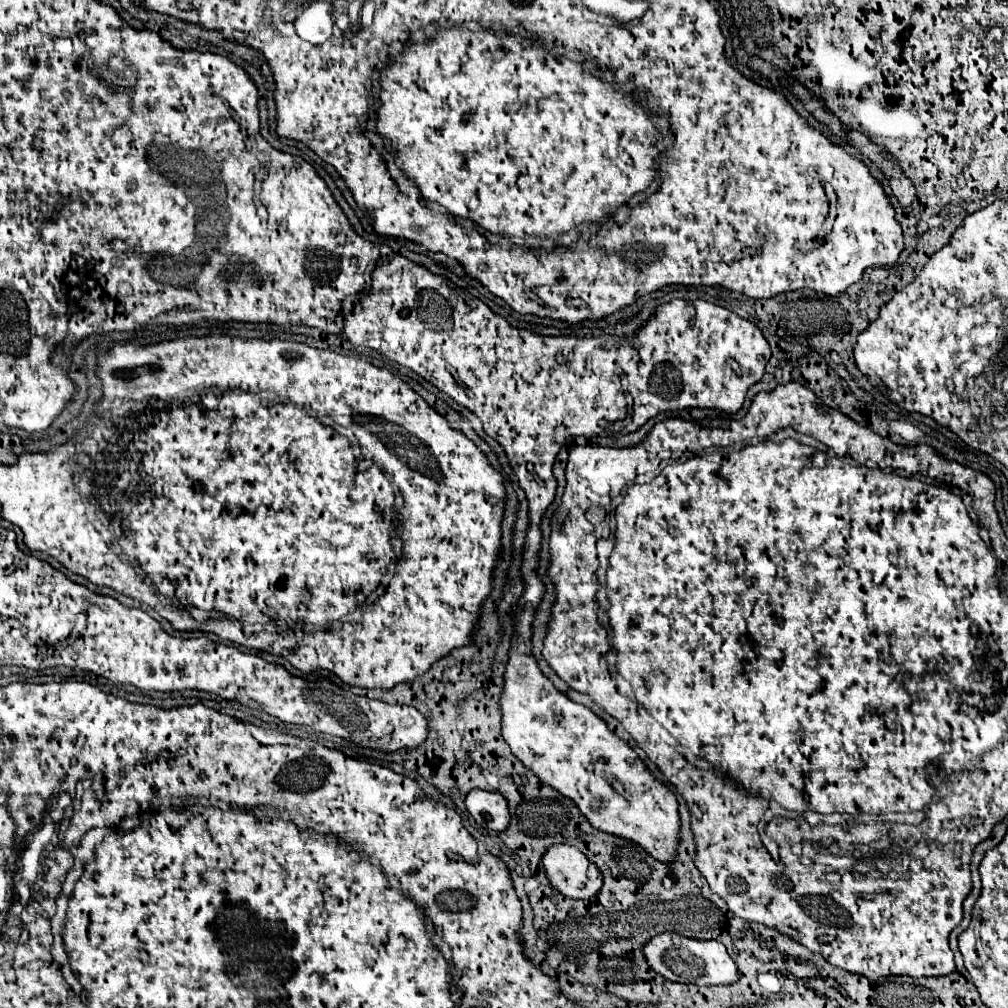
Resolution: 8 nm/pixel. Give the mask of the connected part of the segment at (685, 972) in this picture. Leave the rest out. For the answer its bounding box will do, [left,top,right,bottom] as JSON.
[641,932,737,986]

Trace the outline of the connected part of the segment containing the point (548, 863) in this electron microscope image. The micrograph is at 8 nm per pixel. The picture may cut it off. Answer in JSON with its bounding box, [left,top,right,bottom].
[541,846,601,898]

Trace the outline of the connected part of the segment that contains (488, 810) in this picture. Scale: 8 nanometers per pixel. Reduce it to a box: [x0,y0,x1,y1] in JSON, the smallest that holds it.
[465,790,509,832]

